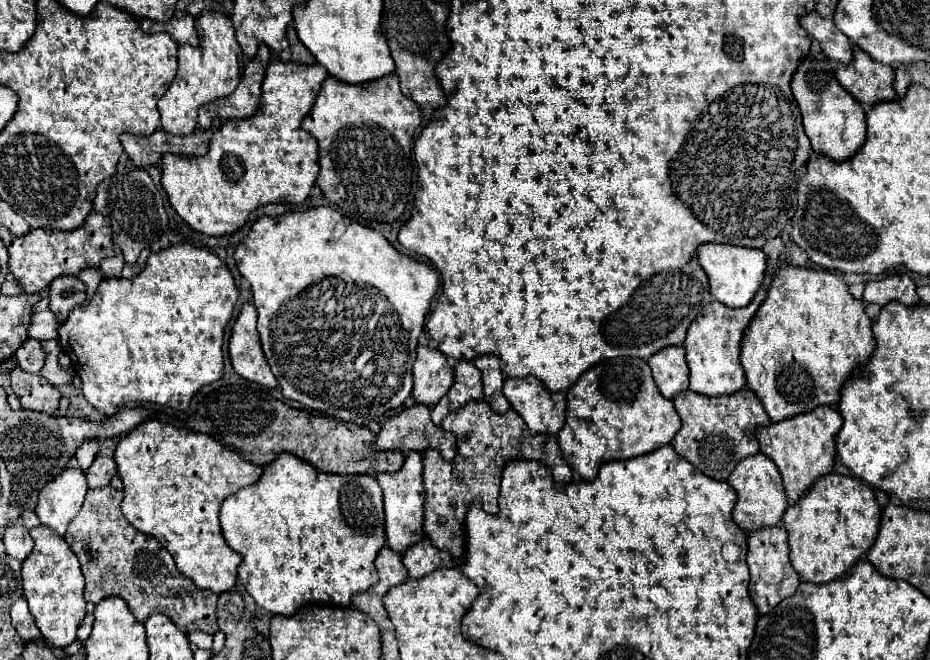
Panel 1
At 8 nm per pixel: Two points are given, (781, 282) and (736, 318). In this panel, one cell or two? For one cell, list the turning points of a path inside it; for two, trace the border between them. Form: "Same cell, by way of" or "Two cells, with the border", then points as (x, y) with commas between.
Two cells, with the border (747, 386), (745, 371), (740, 359), (744, 331), (752, 322), (761, 304), (766, 300), (767, 290), (772, 277), (787, 264)

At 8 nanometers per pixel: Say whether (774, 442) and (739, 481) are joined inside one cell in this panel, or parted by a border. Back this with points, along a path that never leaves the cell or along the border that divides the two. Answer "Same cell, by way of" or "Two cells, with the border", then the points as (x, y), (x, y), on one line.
Two cells, with the border (759, 452), (772, 459), (780, 470), (789, 505)

